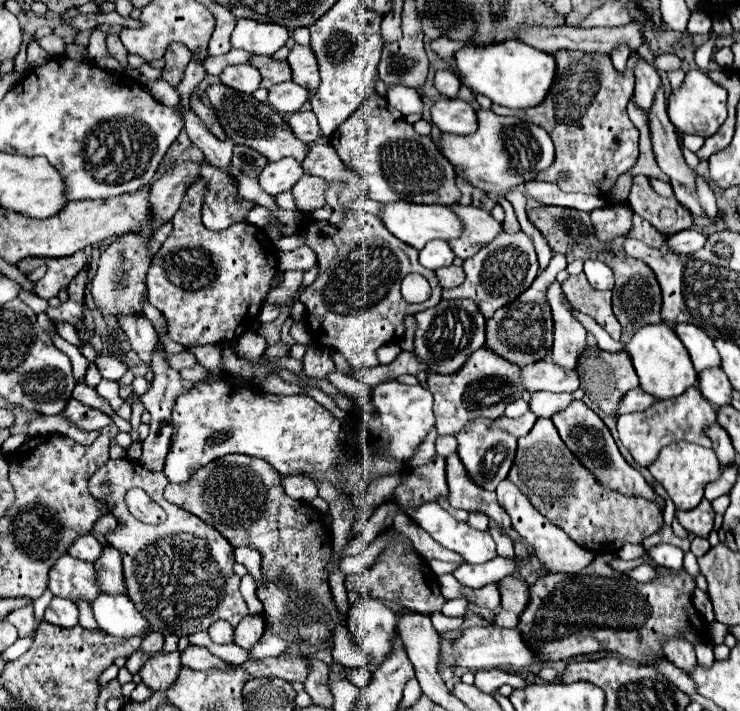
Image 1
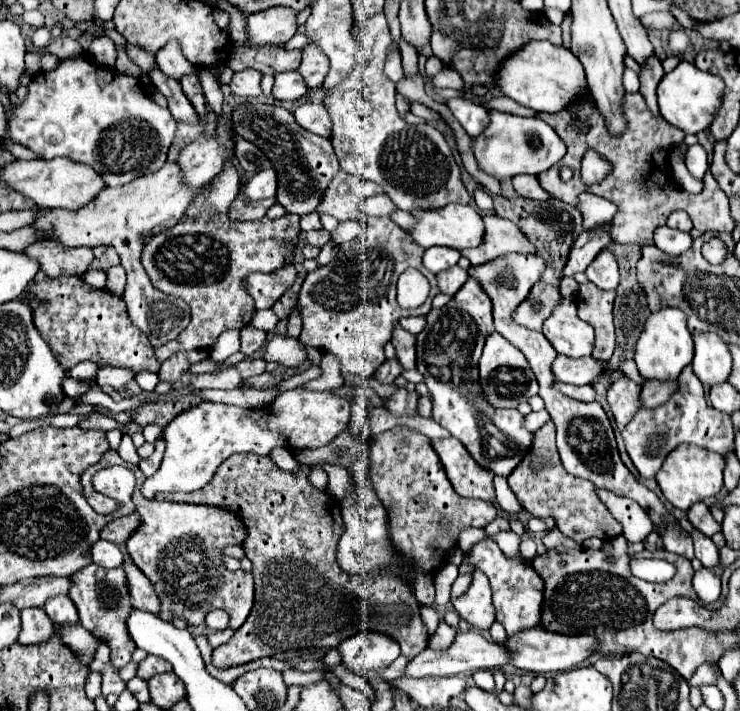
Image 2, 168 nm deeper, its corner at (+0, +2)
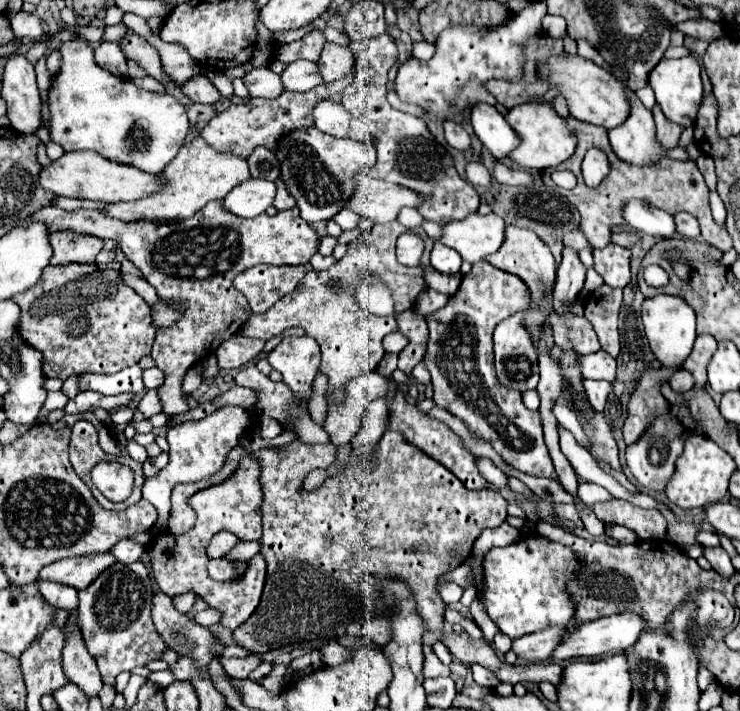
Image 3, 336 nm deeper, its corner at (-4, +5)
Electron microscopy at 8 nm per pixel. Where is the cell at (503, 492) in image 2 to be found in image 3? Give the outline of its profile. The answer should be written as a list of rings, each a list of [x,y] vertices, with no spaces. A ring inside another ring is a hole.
[[[476,457],[476,465],[478,465],[478,471],[480,475],[496,489],[504,487],[508,483],[508,477],[502,473],[500,467],[496,467],[488,457]]]

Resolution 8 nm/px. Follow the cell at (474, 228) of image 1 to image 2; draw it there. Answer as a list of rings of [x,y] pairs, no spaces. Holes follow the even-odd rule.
[[[482,214],[482,220],[484,220],[482,244],[476,248],[460,250],[460,254],[466,256],[472,262],[472,266],[490,262],[492,258],[506,252],[532,252],[532,254],[536,252],[514,222],[508,222],[506,218],[500,218],[496,214]]]

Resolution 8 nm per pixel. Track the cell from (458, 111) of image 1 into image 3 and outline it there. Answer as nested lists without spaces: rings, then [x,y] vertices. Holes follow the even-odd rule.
[[[478,103],[470,109],[470,119],[474,133],[496,159],[506,157],[520,145],[518,133],[512,131],[510,123],[496,111],[496,107]]]

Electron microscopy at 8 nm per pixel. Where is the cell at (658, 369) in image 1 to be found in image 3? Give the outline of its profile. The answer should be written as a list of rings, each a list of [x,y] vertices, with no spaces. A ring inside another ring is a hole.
[[[660,293],[660,295],[644,299],[642,323],[644,323],[646,337],[652,345],[652,353],[662,365],[680,365],[686,361],[696,339],[696,317],[694,317],[692,307],[688,307],[688,303],[682,297]]]

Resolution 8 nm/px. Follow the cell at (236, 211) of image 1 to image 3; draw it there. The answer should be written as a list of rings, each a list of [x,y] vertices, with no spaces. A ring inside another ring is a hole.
[[[280,179],[276,180],[277,193],[274,199],[274,206],[278,211],[282,211],[282,209],[292,209],[294,205],[296,205],[296,199],[286,191],[286,185],[284,185],[284,181],[280,181]]]

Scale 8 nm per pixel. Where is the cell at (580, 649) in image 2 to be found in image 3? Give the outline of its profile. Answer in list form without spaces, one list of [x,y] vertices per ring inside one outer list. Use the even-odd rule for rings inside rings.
[[[624,611],[624,613],[618,613],[618,615],[610,615],[610,617],[604,617],[604,619],[582,623],[582,627],[572,629],[564,637],[564,641],[554,651],[552,659],[554,661],[564,661],[564,659],[570,659],[570,657],[580,657],[580,655],[582,657],[600,657],[600,655],[606,655],[606,653],[626,651],[628,647],[632,647],[638,641],[644,627],[646,627],[646,621],[632,611]]]

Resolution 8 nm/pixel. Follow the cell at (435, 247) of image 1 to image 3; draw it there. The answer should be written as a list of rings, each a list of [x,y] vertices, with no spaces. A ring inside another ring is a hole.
[[[434,243],[434,249],[432,249],[432,267],[438,269],[440,273],[458,273],[460,271],[460,265],[462,265],[462,259],[456,251],[452,251],[450,247],[442,245],[442,243]]]

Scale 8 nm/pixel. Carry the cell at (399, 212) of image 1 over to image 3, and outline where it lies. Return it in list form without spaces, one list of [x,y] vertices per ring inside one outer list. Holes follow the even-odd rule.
[[[472,213],[462,221],[452,221],[444,225],[440,243],[456,249],[464,261],[474,265],[502,247],[504,227],[504,219],[496,213]]]

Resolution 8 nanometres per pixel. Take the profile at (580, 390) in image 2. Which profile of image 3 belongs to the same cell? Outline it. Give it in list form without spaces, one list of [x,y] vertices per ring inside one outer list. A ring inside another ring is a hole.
[[[588,379],[588,381],[584,381],[584,387],[586,387],[586,395],[588,395],[590,405],[596,411],[602,411],[608,395],[612,393],[612,383],[610,381],[590,381]]]

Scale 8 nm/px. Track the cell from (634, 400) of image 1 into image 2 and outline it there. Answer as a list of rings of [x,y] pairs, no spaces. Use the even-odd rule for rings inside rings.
[[[648,380],[644,382],[644,388],[640,392],[640,402],[644,408],[656,408],[660,404],[664,404],[672,390],[676,390],[676,382],[656,382],[656,380]]]

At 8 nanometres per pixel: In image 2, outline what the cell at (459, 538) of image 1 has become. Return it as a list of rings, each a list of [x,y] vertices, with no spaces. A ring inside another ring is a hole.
[[[484,538],[478,544],[474,544],[466,554],[464,554],[464,564],[482,570],[492,586],[494,592],[494,606],[496,606],[496,620],[504,624],[506,634],[516,634],[518,630],[524,628],[534,628],[540,622],[540,604],[542,604],[542,590],[544,582],[536,574],[536,570],[528,564],[522,562],[512,562],[506,560],[504,554],[500,552],[498,544],[492,538]]]

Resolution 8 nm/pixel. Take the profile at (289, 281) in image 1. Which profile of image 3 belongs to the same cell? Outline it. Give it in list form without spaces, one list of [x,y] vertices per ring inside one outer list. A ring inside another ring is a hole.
[[[316,253],[312,259],[310,259],[310,265],[316,269],[316,271],[324,271],[324,269],[330,269],[332,265],[336,263],[336,259],[330,255],[330,257],[324,257],[320,253]]]

